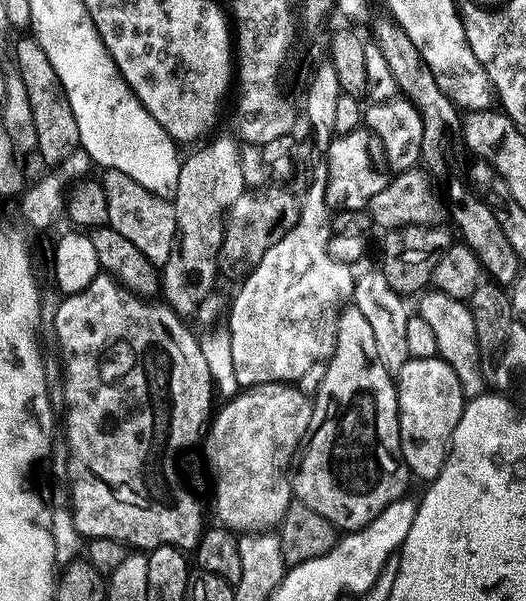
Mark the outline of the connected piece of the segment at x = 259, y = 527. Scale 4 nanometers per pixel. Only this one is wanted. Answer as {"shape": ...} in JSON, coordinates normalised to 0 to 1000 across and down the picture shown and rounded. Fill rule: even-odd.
{"shape":[[[549,637],[540,639],[500,639],[485,642],[473,649],[454,651],[452,657],[432,664],[422,681],[405,687],[395,710],[388,719],[388,765],[399,770],[399,785],[407,790],[407,852],[414,857],[413,870],[428,875],[452,889],[506,889],[515,882],[527,880],[536,870],[540,855],[548,849],[555,830],[555,792],[544,777],[553,777],[570,740],[580,734],[589,715],[589,681],[593,666],[587,657],[574,652],[567,642],[553,642]]]}

